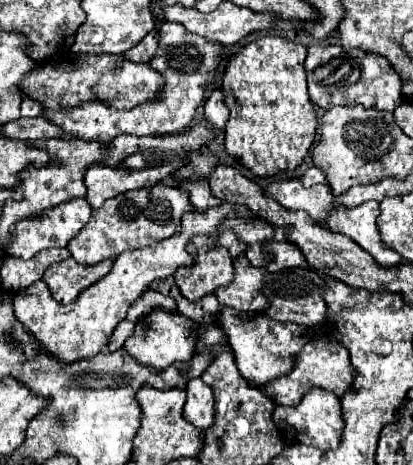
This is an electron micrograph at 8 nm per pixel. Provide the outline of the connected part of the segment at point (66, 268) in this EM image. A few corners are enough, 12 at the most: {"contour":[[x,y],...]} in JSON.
{"contour":[[72,258],[44,272],[60,304],[74,302],[112,268],[112,258],[92,266]]}

